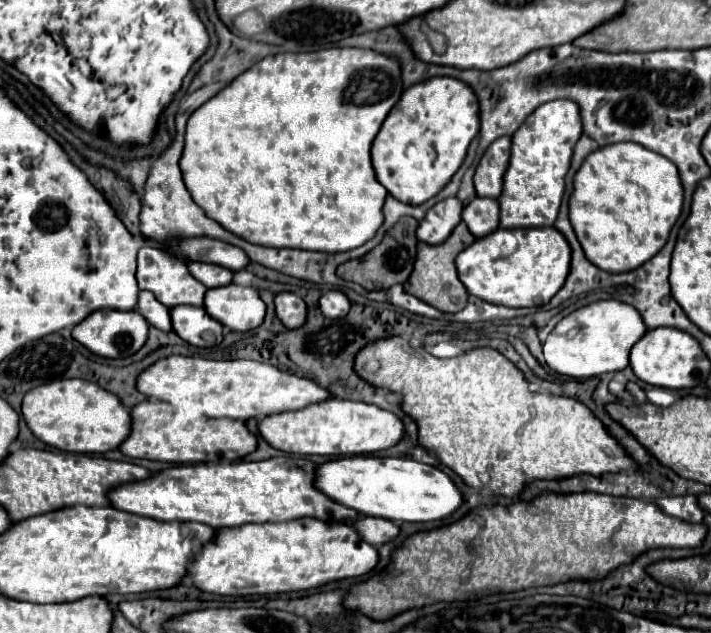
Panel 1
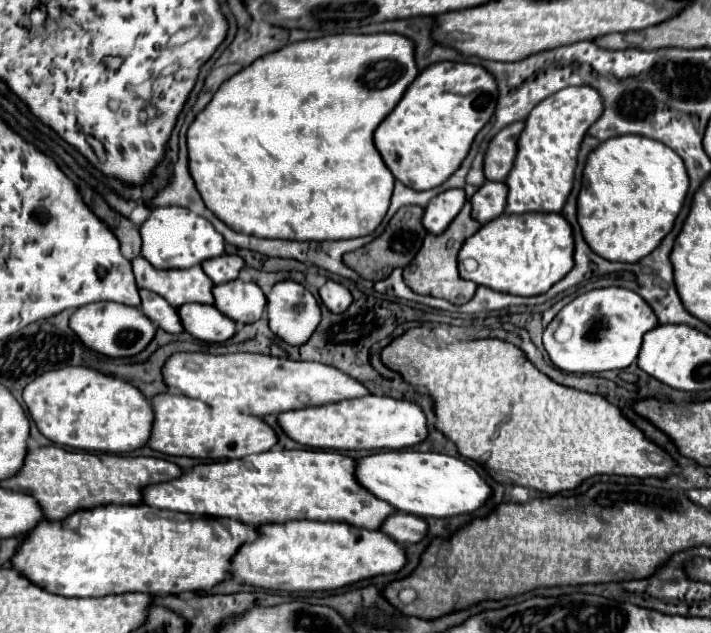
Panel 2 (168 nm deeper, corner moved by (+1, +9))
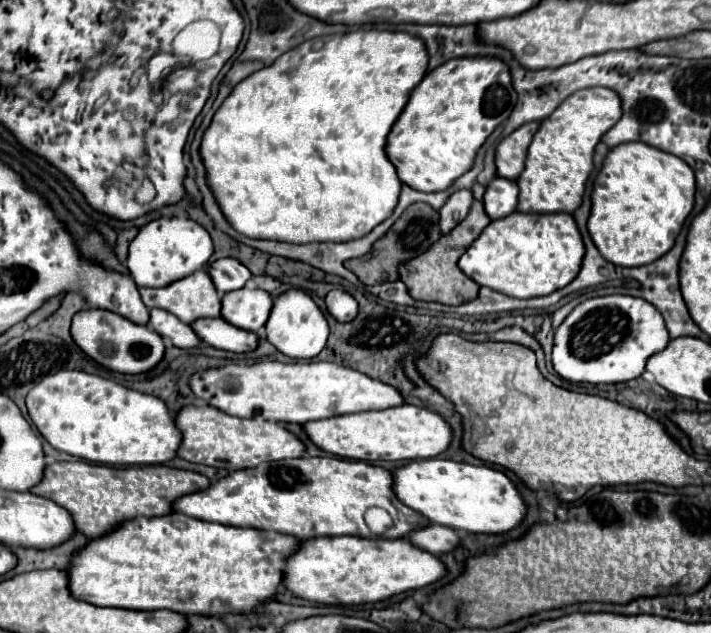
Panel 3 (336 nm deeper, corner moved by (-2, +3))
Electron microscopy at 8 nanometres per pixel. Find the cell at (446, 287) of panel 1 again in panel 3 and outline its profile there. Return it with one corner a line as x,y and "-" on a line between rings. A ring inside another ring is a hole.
475,200
467,218
457,224
447,236
441,236
437,240
437,244
433,244
427,252
419,254
417,258
405,262
399,266
399,276
401,280
407,284
409,294
415,300
425,300
425,302
441,302
441,304
449,304
449,306
459,306
465,302
471,302
477,298
479,294
479,284
473,282
471,278
467,278
459,266
457,260
463,256
463,252
471,246
471,242
479,236
479,232
489,224
491,220
485,216
483,210
483,202

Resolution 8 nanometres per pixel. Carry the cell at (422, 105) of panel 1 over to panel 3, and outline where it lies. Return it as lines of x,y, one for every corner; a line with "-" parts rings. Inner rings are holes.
455,58
431,70
413,90
407,106
395,120
387,136
387,158
397,168
403,184
421,192
447,190
459,176
471,170
473,160
487,136
509,116
515,102
515,90
507,66
497,58

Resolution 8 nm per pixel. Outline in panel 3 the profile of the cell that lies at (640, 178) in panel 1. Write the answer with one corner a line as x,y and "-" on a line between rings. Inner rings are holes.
625,142
609,150
591,192
587,230
605,260
617,266
643,266
675,244
695,202
695,174
677,156
643,142

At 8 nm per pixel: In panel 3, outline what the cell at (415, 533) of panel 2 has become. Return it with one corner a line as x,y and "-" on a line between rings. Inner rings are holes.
429,524
425,528
411,530
407,540
411,544
415,544
417,548
423,548
425,552
431,552
431,554
437,556
437,554
443,554
443,552
451,552
459,544
459,534
453,528

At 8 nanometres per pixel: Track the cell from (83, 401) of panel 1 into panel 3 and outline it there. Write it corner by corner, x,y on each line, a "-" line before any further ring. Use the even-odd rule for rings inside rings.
61,370
45,376
29,390
27,410
39,434
55,450
97,464
165,464
175,458
181,442
175,420
159,398
83,370

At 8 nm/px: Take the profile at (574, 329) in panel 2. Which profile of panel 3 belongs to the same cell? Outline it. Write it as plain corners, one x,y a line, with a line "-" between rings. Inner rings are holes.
611,294
581,302
555,330
553,368
571,382
617,384
639,378
645,362
669,342
663,316
643,298

